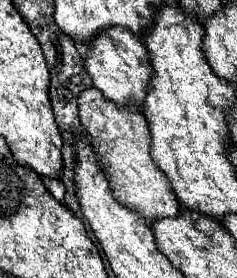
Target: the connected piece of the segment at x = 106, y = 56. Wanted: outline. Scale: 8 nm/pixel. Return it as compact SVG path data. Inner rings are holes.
M106 28L86 44L84 66L92 78L92 84L112 102L128 104L134 102L142 110L142 102L146 96L146 88L150 82L150 62L148 52L138 36L134 36L128 28Z

